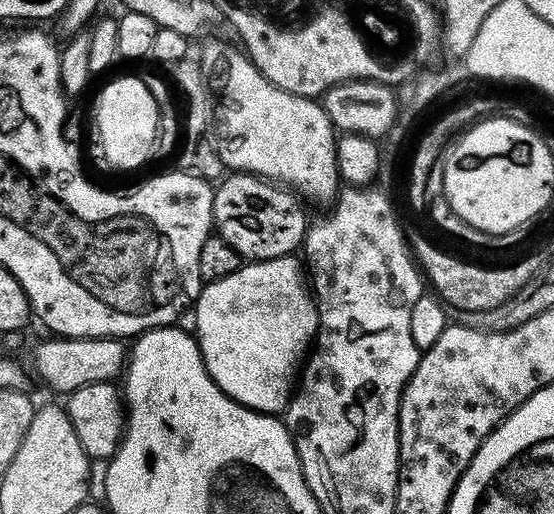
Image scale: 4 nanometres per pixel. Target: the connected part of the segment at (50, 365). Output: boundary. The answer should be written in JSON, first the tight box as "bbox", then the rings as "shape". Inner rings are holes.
{"bbox":[34,336,128,396],"shape":[[[61,336],[47,337],[47,342],[42,342],[34,350],[34,370],[38,378],[46,386],[59,390],[62,396],[76,388],[84,388],[84,384],[96,384],[97,382],[114,382],[123,373],[128,361],[128,350],[117,338],[63,338]]]}

